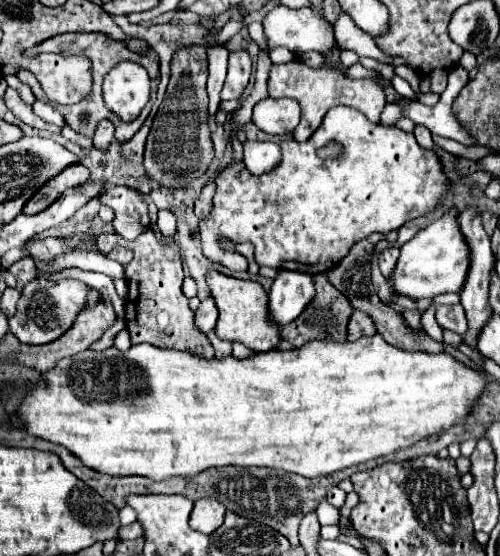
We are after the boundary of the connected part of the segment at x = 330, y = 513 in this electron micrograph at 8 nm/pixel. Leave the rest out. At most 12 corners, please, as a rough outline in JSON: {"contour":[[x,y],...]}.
{"contour":[[320,501],[316,514],[321,526],[339,523],[339,509]]}

